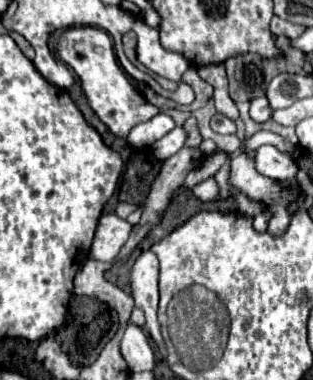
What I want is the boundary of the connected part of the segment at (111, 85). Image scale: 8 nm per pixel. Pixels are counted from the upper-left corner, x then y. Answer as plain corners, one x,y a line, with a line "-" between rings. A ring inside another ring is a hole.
69,27
67,31
63,31
63,35
59,39
57,53
59,53
61,61
65,61
79,75
91,109
97,113
97,117
109,127
109,131
115,137
127,139
129,131
137,123
143,123
149,117
155,117
159,113
159,109
155,105
151,105
141,93
135,91
127,73
117,63
117,57
113,59
115,51
111,45
111,37
103,29

